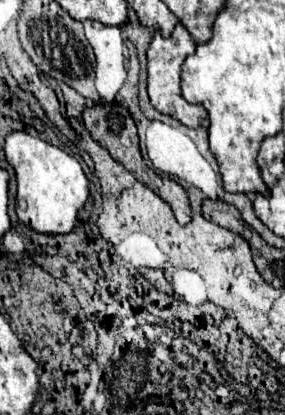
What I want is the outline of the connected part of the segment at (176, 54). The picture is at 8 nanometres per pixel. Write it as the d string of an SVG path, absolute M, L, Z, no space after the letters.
M177 24L173 34L169 38L163 38L159 32L153 34L151 46L147 50L147 93L151 104L173 118L177 118L181 124L189 128L197 128L201 120L207 118L207 112L199 104L189 104L183 100L181 90L179 90L179 76L181 76L181 66L189 54L195 52L195 42L187 28L183 24Z

